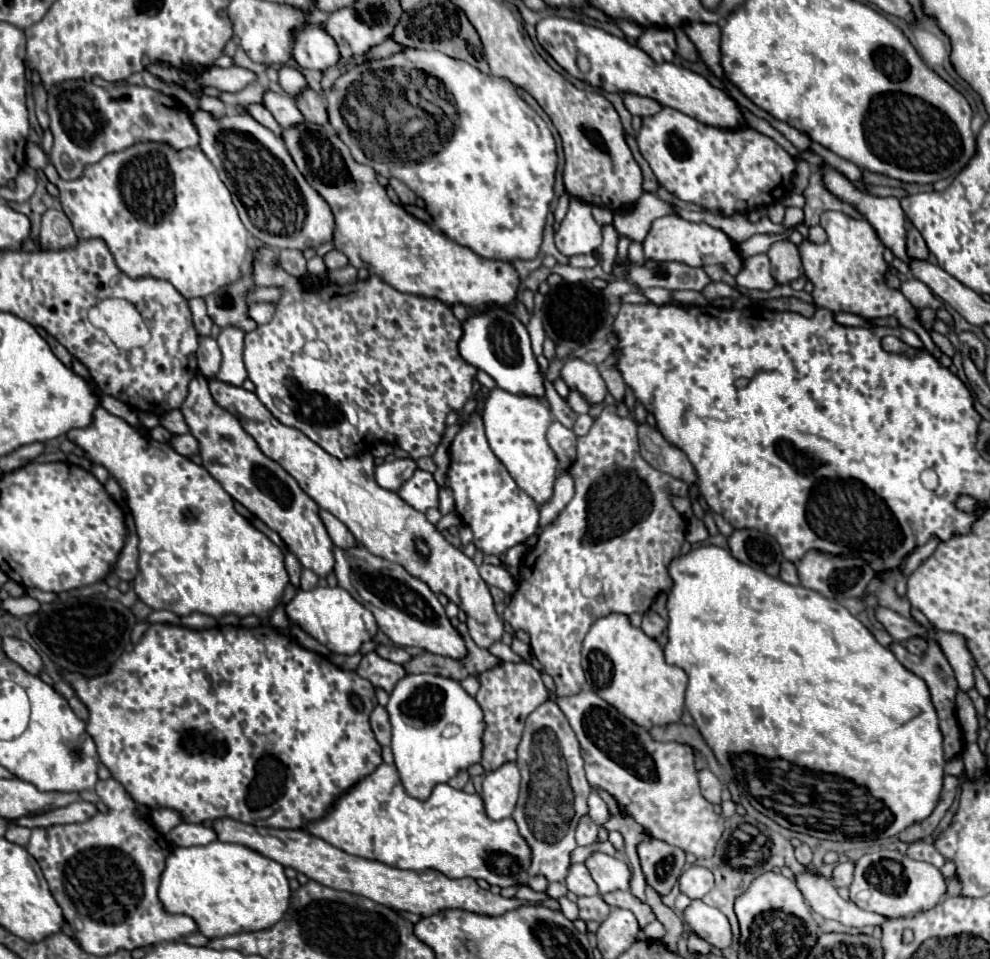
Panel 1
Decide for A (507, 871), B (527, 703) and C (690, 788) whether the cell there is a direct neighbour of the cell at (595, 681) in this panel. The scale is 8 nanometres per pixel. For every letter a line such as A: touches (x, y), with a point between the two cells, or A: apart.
A: apart
B: apart
C: touches (616, 709)

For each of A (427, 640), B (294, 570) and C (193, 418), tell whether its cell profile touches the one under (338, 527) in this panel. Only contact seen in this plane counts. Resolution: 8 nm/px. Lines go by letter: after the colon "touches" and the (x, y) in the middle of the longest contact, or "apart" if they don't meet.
A: touches (344, 547)
B: apart
C: touches (325, 527)

